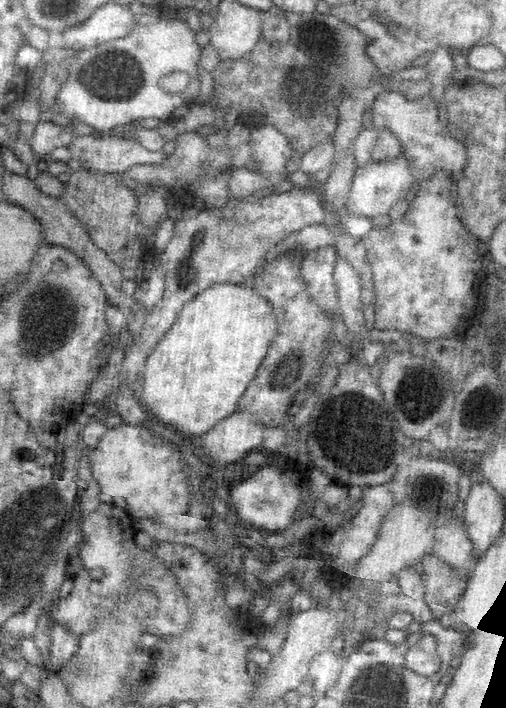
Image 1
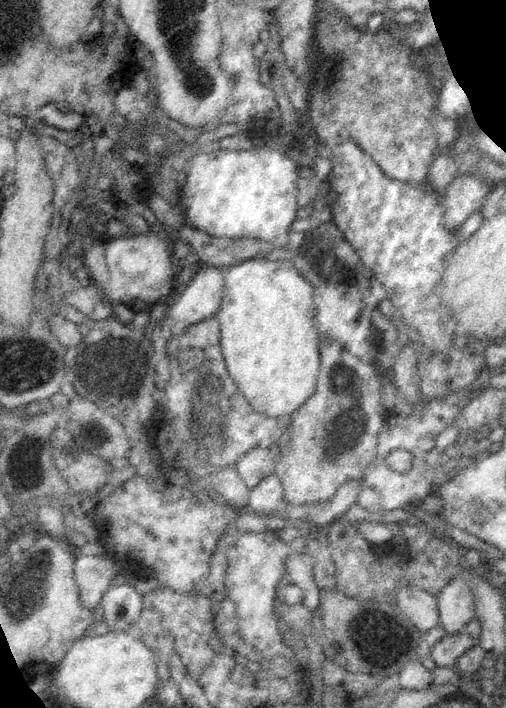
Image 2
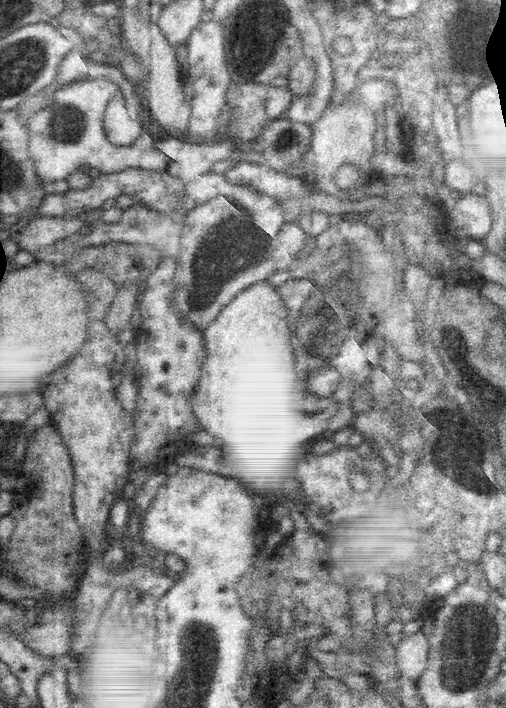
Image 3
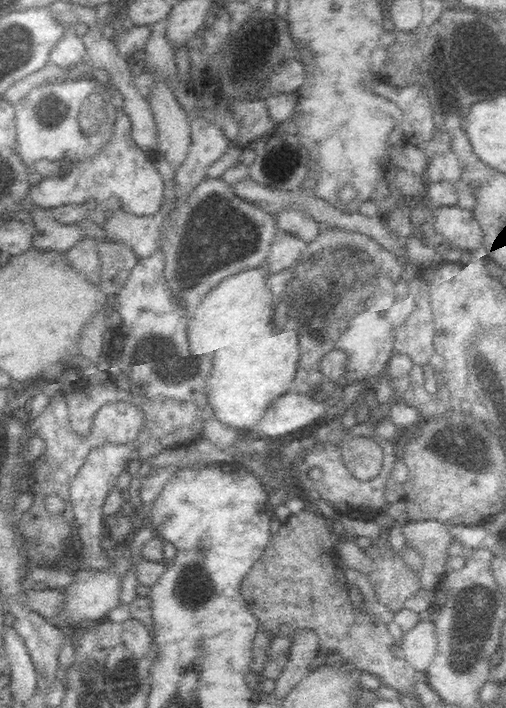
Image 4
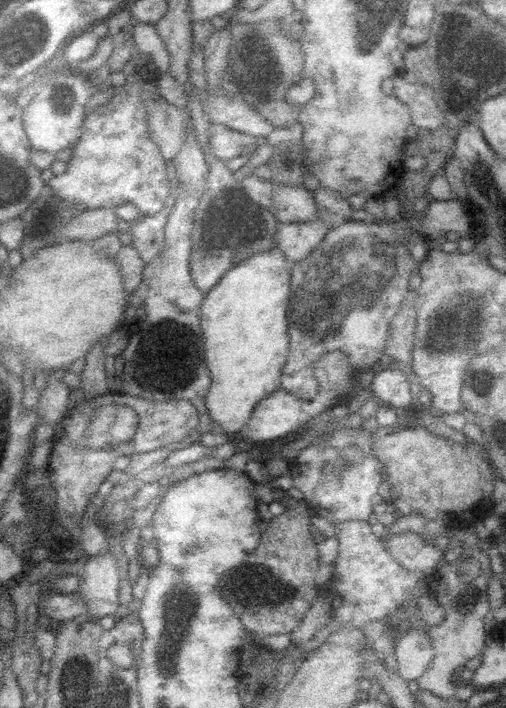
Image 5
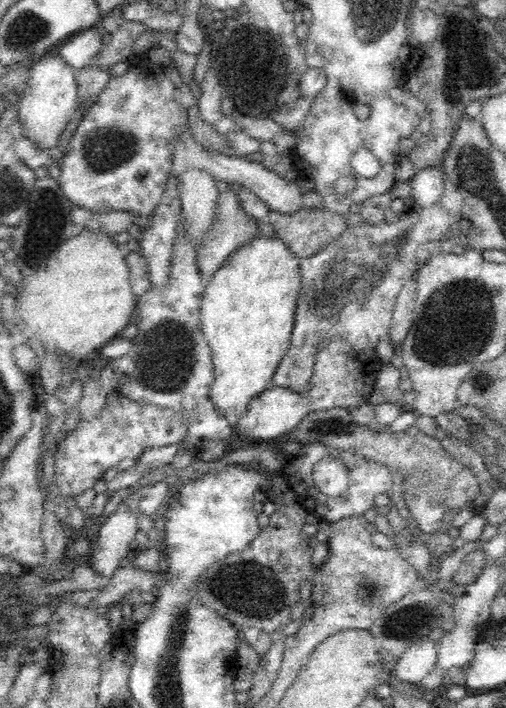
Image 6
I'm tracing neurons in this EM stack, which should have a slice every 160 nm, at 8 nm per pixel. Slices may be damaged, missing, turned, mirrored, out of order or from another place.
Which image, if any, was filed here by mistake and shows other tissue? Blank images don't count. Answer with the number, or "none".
none

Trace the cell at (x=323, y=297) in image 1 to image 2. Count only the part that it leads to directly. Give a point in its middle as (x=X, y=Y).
(x=255, y=465)

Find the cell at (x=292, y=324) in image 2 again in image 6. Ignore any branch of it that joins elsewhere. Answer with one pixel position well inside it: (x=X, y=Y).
(x=247, y=314)

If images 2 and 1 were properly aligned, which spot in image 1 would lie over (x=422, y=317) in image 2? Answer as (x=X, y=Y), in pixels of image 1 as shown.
(x=89, y=266)

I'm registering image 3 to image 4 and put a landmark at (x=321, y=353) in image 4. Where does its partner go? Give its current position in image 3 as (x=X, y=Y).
(x=319, y=366)

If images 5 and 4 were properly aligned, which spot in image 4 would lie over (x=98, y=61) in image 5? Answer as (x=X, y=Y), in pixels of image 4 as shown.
(x=87, y=65)

